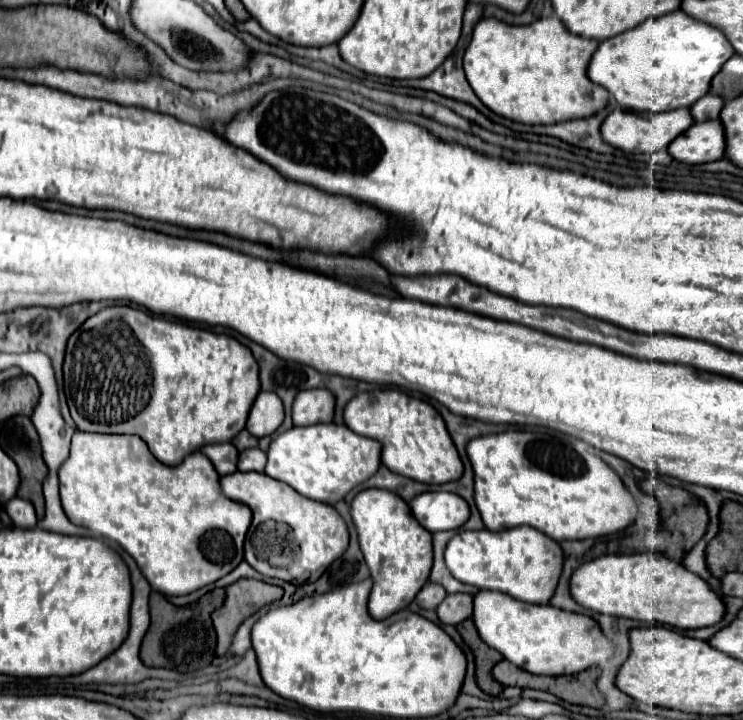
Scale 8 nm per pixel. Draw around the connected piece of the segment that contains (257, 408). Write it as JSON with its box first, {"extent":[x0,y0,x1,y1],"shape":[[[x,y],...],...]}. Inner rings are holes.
{"extent":[246,391,284,439],"shape":[[[262,391],[254,401],[246,429],[260,439],[272,435],[282,425],[282,421],[284,421],[282,399],[272,391]]]}

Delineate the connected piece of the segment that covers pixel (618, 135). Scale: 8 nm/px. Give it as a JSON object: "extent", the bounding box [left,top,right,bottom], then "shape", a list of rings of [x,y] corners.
{"extent":[602,109,694,153],"shape":[[[616,109],[602,123],[602,137],[612,147],[618,147],[628,153],[656,153],[660,149],[666,149],[674,141],[674,137],[684,133],[684,129],[688,129],[688,125],[692,123],[694,119],[690,115],[690,109],[676,109],[668,113],[642,113],[642,115]]]}

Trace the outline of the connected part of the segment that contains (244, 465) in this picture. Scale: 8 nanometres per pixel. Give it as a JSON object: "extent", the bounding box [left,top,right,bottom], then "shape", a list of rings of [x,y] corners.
{"extent":[238,449,266,471],"shape":[[[246,449],[240,453],[238,469],[240,471],[264,471],[266,453],[260,449]]]}

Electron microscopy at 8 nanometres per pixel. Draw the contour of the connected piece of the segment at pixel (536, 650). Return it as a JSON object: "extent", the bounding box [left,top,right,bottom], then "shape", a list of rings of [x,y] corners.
{"extent":[472,591,614,675],"shape":[[[480,591],[474,597],[472,619],[482,641],[500,651],[514,665],[520,665],[520,669],[528,669],[528,673],[534,675],[574,675],[608,661],[614,655],[612,641],[592,617],[552,605],[524,603],[500,591]]]}

